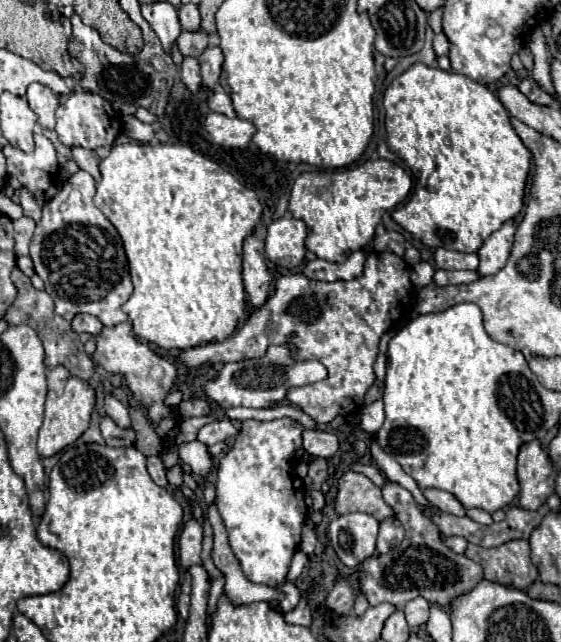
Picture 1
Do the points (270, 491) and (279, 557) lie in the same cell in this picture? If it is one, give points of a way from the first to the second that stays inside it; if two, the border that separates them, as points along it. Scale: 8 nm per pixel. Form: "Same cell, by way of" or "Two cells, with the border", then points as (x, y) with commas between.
Same cell, by way of (265, 523)

